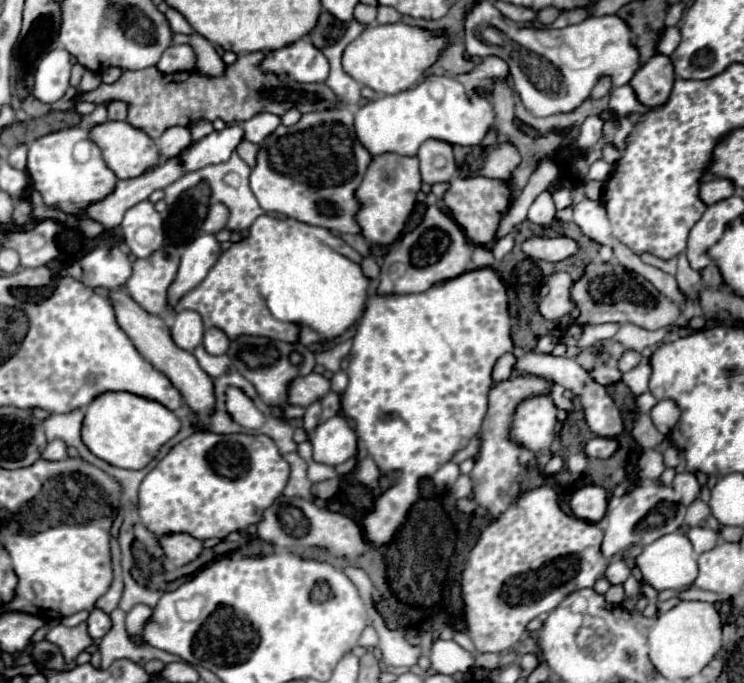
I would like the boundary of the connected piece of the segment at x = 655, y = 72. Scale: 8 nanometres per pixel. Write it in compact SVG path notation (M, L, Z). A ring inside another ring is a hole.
M657 52L633 74L629 84L635 86L639 102L653 108L667 102L673 82L675 82L675 72L669 56Z

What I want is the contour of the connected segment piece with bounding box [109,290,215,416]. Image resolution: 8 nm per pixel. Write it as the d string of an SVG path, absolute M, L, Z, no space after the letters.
M111 290L109 292L109 300L115 308L117 314L117 322L121 326L121 330L131 338L133 346L139 350L139 354L159 372L163 372L171 384L179 390L183 402L199 416L211 416L215 412L215 388L213 388L213 380L211 376L207 376L207 372L199 366L199 362L195 360L195 356L187 350L181 350L179 346L175 346L169 328L165 330L165 322L161 316L157 314L149 314L147 310L143 310L127 292L123 290Z

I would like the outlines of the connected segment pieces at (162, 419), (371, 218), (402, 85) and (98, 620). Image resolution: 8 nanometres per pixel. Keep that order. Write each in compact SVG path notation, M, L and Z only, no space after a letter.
M105 392L87 406L81 436L85 446L101 460L117 468L141 470L179 430L179 418L169 408L163 408L163 404L131 392Z
M393 152L375 156L371 160L371 166L367 168L363 184L357 190L357 198L363 204L361 210L357 212L363 236L373 244L391 244L401 234L415 206L419 190L421 190L421 176L419 176L419 160L415 156L413 158L395 156Z
M403 22L369 26L365 32L353 40L343 52L343 68L357 82L373 88L381 94L399 94L415 86L423 74L437 62L437 58L447 50L451 38L439 30L425 30L419 26L409 26Z
M95 608L95 610L91 612L87 624L89 624L89 632L91 632L91 636L93 636L95 640L97 640L97 638L103 638L103 636L111 630L111 618L109 618L109 614L105 614L105 612L99 610L99 608Z

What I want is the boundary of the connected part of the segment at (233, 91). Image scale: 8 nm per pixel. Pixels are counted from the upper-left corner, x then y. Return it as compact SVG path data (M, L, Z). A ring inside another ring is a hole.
M265 52L241 54L235 64L227 66L223 78L203 78L197 72L179 72L165 76L155 66L137 72L123 72L115 84L99 84L93 92L79 92L79 102L103 104L111 100L123 100L129 104L129 124L143 130L151 138L159 138L163 130L171 126L193 126L197 120L221 118L225 122L245 122L259 112L271 112L283 116L289 108L299 108L305 112L335 110L341 108L339 98L325 84L311 84L303 90L289 90L275 74L263 74L259 62Z

